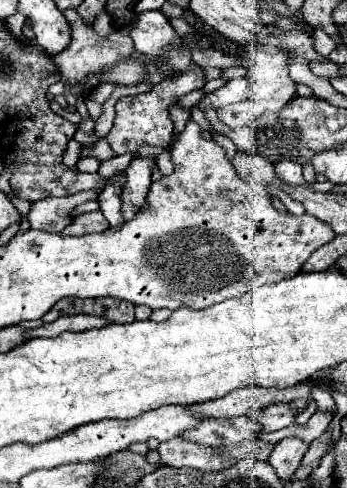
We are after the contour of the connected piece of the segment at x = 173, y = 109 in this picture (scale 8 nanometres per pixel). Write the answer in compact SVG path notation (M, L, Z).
M174 101L174 105L170 105L168 113L170 113L170 119L172 119L172 123L174 123L174 137L172 137L172 141L174 141L174 139L180 135L180 131L186 127L191 113L188 109L182 109L182 107L178 105L178 101Z

